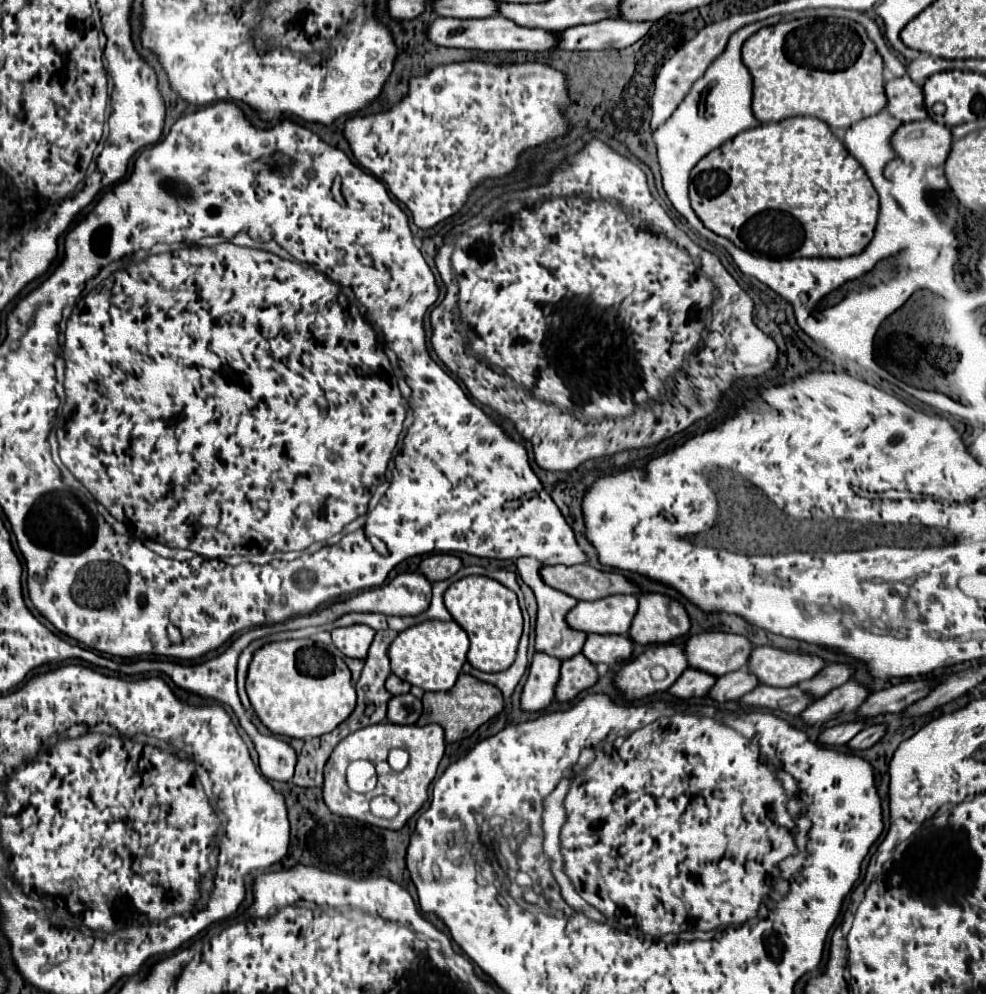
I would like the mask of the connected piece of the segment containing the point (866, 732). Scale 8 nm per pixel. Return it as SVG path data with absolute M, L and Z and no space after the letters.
M869 725L869 727L865 727L861 733L857 733L847 745L851 747L851 749L869 749L869 747L873 747L877 741L881 741L883 739L883 735L887 733L887 725Z

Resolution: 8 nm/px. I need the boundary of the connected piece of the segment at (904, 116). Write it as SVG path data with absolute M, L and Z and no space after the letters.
M903 75L899 79L891 79L887 85L887 109L901 123L921 121L927 117L923 89L909 77Z

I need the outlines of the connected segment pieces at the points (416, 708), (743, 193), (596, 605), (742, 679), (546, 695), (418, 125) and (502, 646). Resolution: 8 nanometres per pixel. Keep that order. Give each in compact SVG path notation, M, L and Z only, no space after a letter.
M411 693L397 695L389 701L387 721L397 725L413 725L421 717L421 711L423 711L423 705L417 697L413 697Z
M791 117L791 119L779 121L779 123L759 125L755 129L743 131L741 135L733 137L729 143L721 145L717 151L711 151L691 171L691 193L689 193L689 199L691 199L691 207L697 213L697 217L713 233L731 239L733 243L737 243L737 247L747 249L749 253L771 257L771 259L783 259L783 257L847 257L847 255L857 255L873 239L873 231L875 231L875 223L877 223L877 211L879 211L879 197L877 197L877 191L871 187L871 181L869 181L865 169L847 151L847 147L831 133L831 129L823 121L819 121L815 117Z
M613 595L597 601L579 601L567 615L573 629L585 633L629 633L631 621L639 609L633 595Z
M739 669L729 675L719 677L715 687L709 691L709 697L719 703L731 701L731 699L741 699L743 695L753 691L757 685L759 685L759 679L751 671Z
M537 651L529 667L529 677L523 687L521 707L525 711L541 711L555 699L555 687L559 683L561 659Z
M453 63L435 67L429 75L413 79L413 83L409 83L409 95L391 111L349 119L345 123L345 137L361 167L383 181L389 191L407 205L417 227L429 229L459 211L477 181L511 173L523 149L567 133L565 119L561 117L561 109L567 103L565 75L543 63Z
M463 577L445 591L445 607L471 639L467 661L475 669L485 673L499 673L511 667L523 633L523 615L517 603L517 595L511 589L489 577Z

